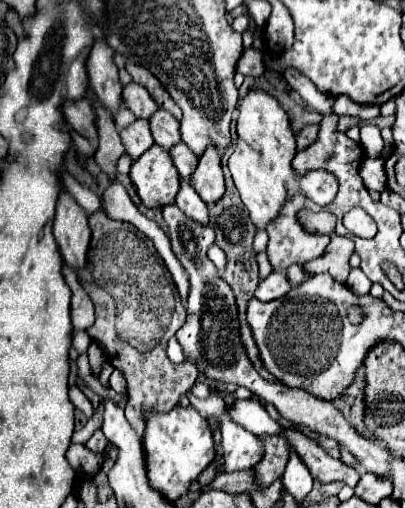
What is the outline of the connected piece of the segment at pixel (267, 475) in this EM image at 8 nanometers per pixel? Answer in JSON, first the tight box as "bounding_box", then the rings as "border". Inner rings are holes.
{"bounding_box":[254,435,288,487],"border":[[[264,435],[262,441],[266,447],[266,453],[254,469],[260,485],[268,487],[272,481],[280,479],[284,473],[284,465],[288,461],[288,445],[284,443],[282,437],[272,437],[272,435]]]}

